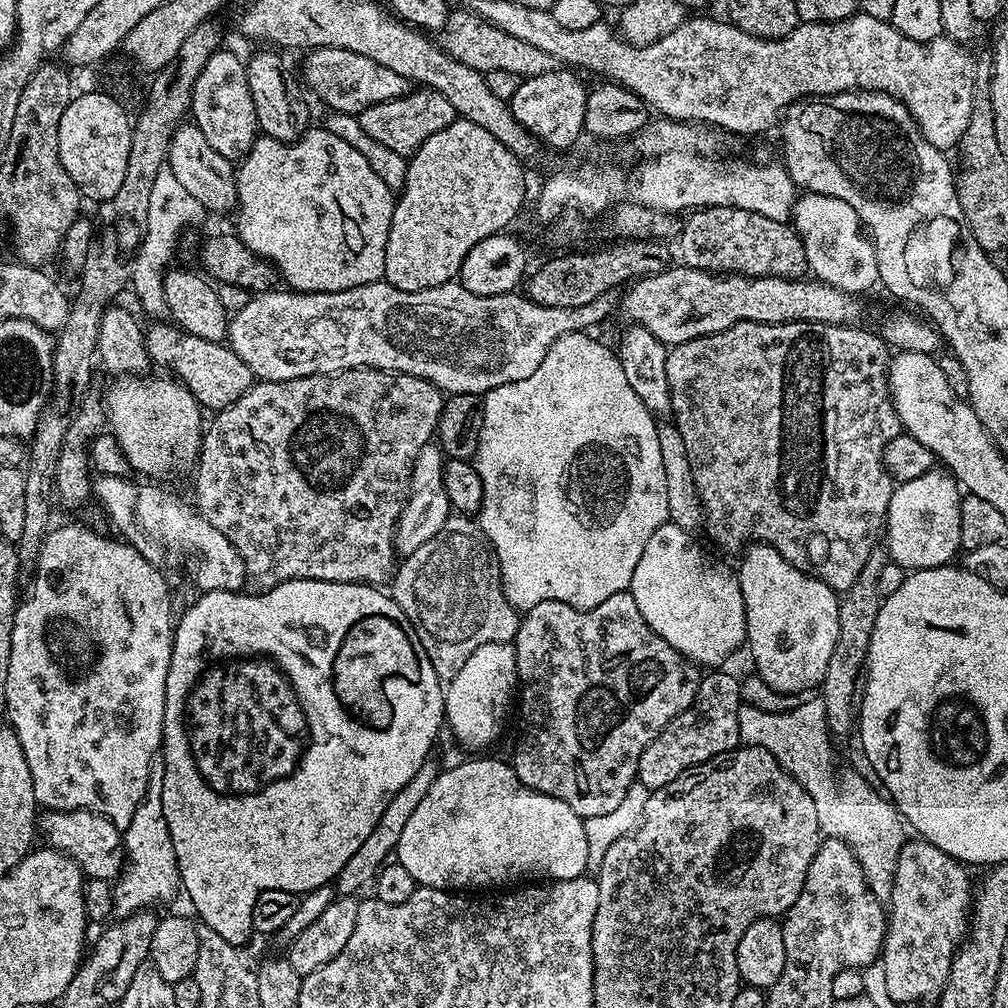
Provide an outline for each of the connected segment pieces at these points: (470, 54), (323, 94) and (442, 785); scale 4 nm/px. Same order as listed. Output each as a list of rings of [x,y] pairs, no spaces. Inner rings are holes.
[[[449,11],[440,34],[438,43],[449,56],[482,73],[506,70],[515,76],[527,78],[543,72],[551,72],[554,68],[554,61],[550,54],[538,50],[538,46],[530,46],[518,38],[510,38],[508,34],[495,28],[493,24],[487,24],[475,12]]]
[[[317,48],[309,51],[307,56],[308,61],[304,64],[304,76],[302,75],[303,83],[307,87],[309,84],[313,94],[325,104],[325,109],[333,112],[359,114],[378,102],[402,98],[410,91],[409,80],[374,62],[374,58],[366,58],[362,54],[354,54],[341,48]]]
[[[468,760],[465,764],[456,764],[453,768],[446,769],[445,772],[443,769],[437,775],[436,781],[430,786],[430,790],[426,790],[426,798],[422,798],[422,803],[414,809],[414,814],[410,814],[410,819],[402,830],[402,838],[398,838],[398,846],[394,856],[402,866],[406,866],[406,870],[410,870],[410,874],[414,874],[417,885],[426,888],[468,890],[464,888],[496,888],[499,884],[510,883],[511,880],[524,880],[520,882],[569,880],[588,872],[584,822],[585,817],[574,814],[574,810],[570,810],[570,806],[566,806],[566,802],[558,802],[558,798],[550,798],[546,794],[526,787],[518,778],[518,774],[511,763],[504,761],[503,764],[500,760]]]

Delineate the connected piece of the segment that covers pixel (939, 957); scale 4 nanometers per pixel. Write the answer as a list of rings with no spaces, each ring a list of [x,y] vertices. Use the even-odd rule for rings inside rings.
[[[905,839],[896,859],[896,873],[892,875],[890,885],[892,893],[889,894],[888,900],[886,896],[887,924],[882,949],[884,988],[894,1003],[916,1004],[919,1000],[931,1001],[943,992],[952,969],[952,958],[958,947],[956,931],[959,930],[960,923],[962,923],[961,928],[965,923],[966,913],[974,895],[974,880],[968,877],[968,872],[969,869],[965,865],[953,856],[938,850],[938,846],[934,846],[929,840]]]

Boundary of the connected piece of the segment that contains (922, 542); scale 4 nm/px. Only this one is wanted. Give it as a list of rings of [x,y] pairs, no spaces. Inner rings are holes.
[[[933,470],[922,474],[918,478],[913,480],[906,480],[900,483],[897,483],[892,490],[892,497],[888,503],[888,514],[884,517],[884,527],[882,529],[882,540],[886,545],[886,556],[889,561],[892,560],[896,564],[901,564],[902,567],[908,568],[904,570],[919,570],[921,568],[943,568],[945,566],[951,565],[952,560],[958,553],[961,551],[960,546],[960,501],[962,499],[962,489],[955,479],[947,471],[944,470]]]

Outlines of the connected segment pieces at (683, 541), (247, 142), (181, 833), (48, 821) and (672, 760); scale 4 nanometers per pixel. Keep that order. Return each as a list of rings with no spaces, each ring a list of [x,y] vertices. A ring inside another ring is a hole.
[[[671,522],[658,526],[654,534],[650,534],[650,542],[646,542],[646,550],[642,550],[642,558],[638,558],[638,566],[634,566],[631,593],[634,602],[638,602],[638,610],[642,610],[642,618],[653,630],[664,639],[674,651],[680,652],[697,666],[720,666],[724,659],[745,643],[748,634],[746,610],[740,589],[739,579],[720,568],[715,568],[704,557],[704,552],[692,541],[693,536],[687,529],[679,528]]]
[[[227,50],[214,53],[210,62],[202,66],[198,82],[194,82],[190,116],[196,128],[202,130],[206,142],[210,142],[210,146],[214,146],[222,158],[239,162],[248,155],[252,143],[256,141],[258,125],[254,98],[248,85],[248,70],[243,59],[240,61],[234,53]]]
[[[281,580],[273,583],[269,592],[264,592],[261,596],[239,596],[241,593],[236,590],[225,590],[222,592],[205,592],[199,598],[193,599],[188,608],[179,617],[178,623],[174,628],[172,638],[172,657],[170,658],[170,670],[166,674],[166,702],[164,703],[164,739],[162,741],[162,755],[164,757],[164,781],[162,782],[162,812],[166,814],[166,824],[170,830],[170,838],[174,842],[174,854],[176,855],[176,869],[180,871],[180,884],[182,892],[188,895],[188,900],[192,903],[194,911],[200,915],[199,923],[205,928],[214,930],[214,934],[222,934],[226,942],[240,946],[243,940],[249,939],[248,932],[253,931],[252,911],[254,902],[262,890],[290,890],[297,894],[312,892],[315,888],[320,888],[323,884],[331,885],[336,879],[336,875],[354,858],[354,850],[370,838],[370,830],[378,826],[378,818],[382,818],[382,810],[390,806],[390,798],[418,774],[418,770],[429,759],[432,743],[436,740],[436,735],[446,724],[444,714],[444,694],[442,681],[438,674],[434,674],[434,666],[422,646],[418,642],[418,634],[414,626],[410,626],[410,618],[402,614],[400,607],[396,605],[395,600],[387,591],[370,584],[339,584],[333,580]],[[188,716],[193,716],[196,721],[192,724],[192,737],[188,740]]]
[[[48,810],[39,817],[38,828],[42,836],[48,839],[45,841],[57,852],[69,856],[80,867],[85,877],[112,882],[126,867],[124,837],[121,829],[116,827],[113,820],[107,820],[97,812]]]
[[[724,670],[709,671],[712,672],[709,676],[701,675],[694,702],[690,702],[690,706],[686,706],[682,714],[675,716],[658,734],[658,738],[654,738],[650,746],[646,746],[646,750],[642,750],[642,758],[638,758],[638,770],[636,771],[639,784],[649,790],[661,788],[666,786],[666,782],[674,782],[674,778],[678,778],[683,772],[688,772],[698,767],[699,764],[705,764],[706,761],[713,760],[716,756],[733,752],[734,749],[741,747],[740,723],[738,722],[738,714],[742,707],[740,684],[730,673],[720,671]]]

